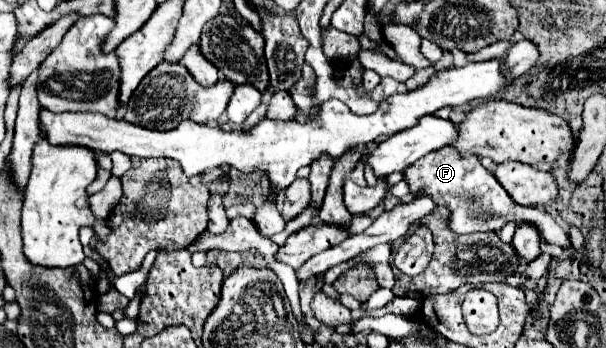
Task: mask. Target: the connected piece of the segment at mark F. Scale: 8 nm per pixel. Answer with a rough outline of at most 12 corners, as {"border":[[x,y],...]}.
{"border":[[443,146],[405,170],[411,192],[449,206],[457,234],[537,222],[573,248],[551,214],[515,204],[475,154]]}

